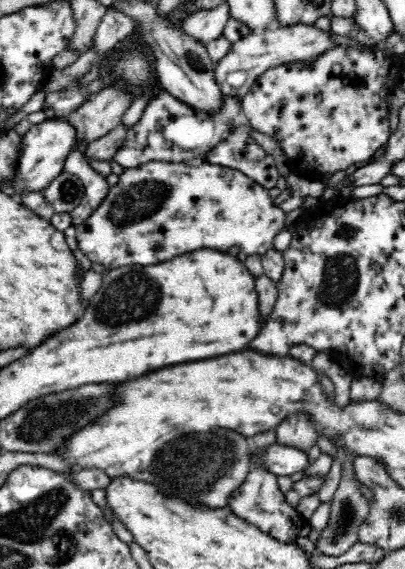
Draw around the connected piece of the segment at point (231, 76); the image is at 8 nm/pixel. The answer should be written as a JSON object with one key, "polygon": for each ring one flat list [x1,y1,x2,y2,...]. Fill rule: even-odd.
{"polygon":[[296,24,290,26,273,26,260,33,251,31,246,37,235,41,230,51,214,68,214,79,224,96,230,95,241,99,250,91,250,87,266,69,278,67,295,61,311,60,327,49,338,46,332,40,332,32,322,31,316,26]]}

